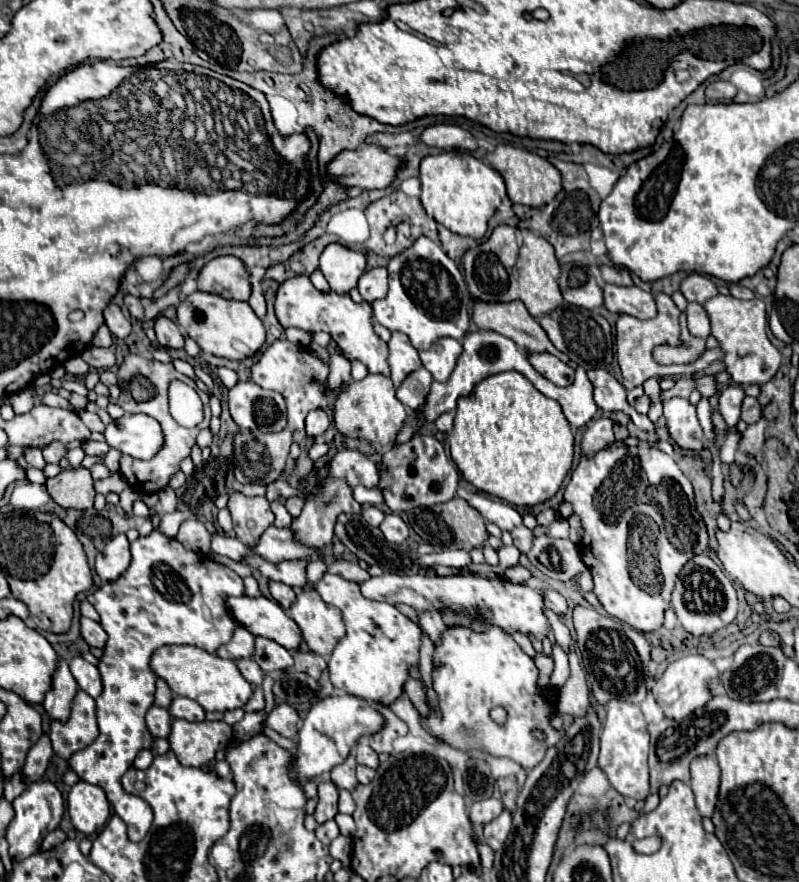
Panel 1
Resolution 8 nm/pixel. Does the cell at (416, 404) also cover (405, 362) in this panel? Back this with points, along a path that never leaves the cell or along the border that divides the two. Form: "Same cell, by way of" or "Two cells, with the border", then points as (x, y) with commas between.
Two cells, with the border (395, 389), (402, 385), (408, 374), (422, 367)

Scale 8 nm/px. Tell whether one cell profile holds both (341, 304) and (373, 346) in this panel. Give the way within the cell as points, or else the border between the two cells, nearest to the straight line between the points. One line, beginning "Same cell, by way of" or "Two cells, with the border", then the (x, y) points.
Same cell, by way of (353, 326)

